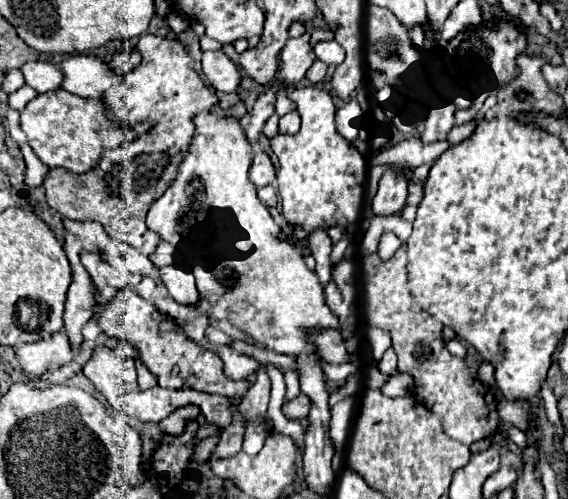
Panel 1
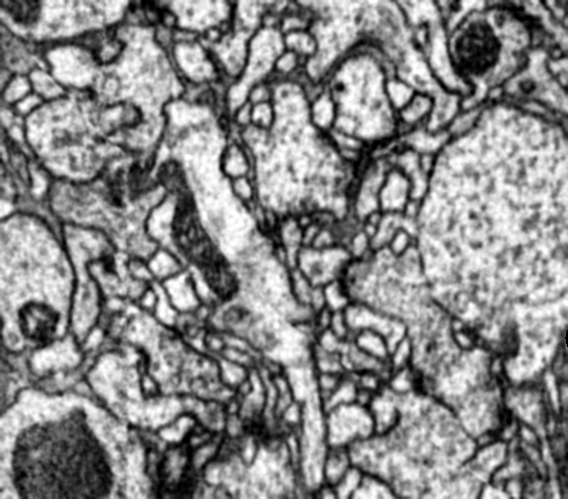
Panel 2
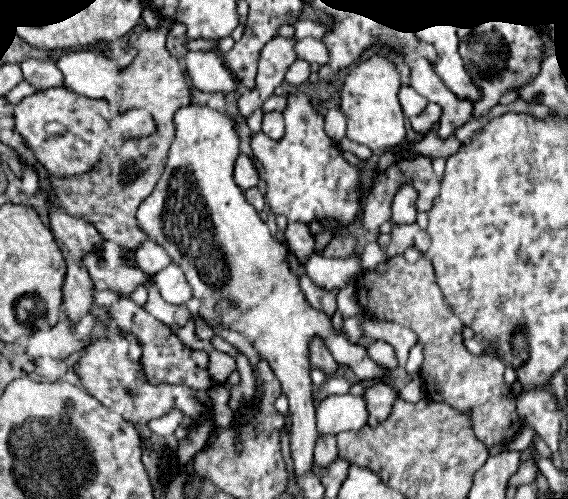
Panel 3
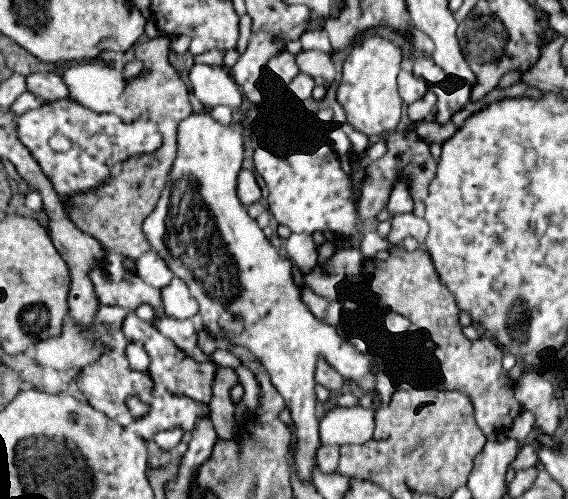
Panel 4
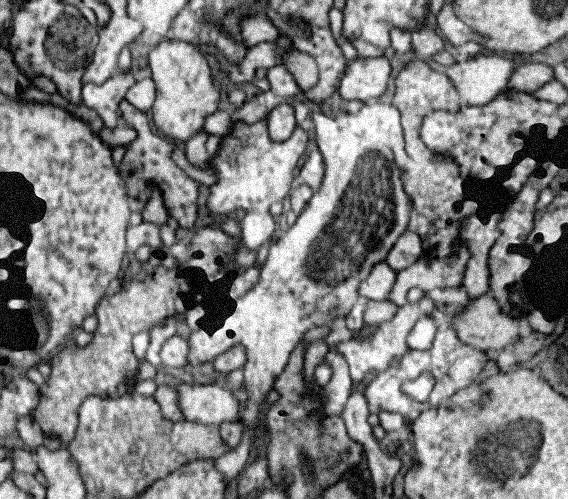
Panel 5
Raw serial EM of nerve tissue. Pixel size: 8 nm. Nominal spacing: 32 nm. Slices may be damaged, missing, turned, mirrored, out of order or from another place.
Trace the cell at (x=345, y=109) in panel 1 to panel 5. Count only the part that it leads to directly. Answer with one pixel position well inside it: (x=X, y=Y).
(x=217, y=124)

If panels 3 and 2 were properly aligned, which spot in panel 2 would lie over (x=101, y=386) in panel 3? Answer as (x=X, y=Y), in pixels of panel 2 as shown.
(x=112, y=395)

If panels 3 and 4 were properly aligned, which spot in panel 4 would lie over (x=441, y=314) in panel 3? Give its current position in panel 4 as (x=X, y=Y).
(x=438, y=301)

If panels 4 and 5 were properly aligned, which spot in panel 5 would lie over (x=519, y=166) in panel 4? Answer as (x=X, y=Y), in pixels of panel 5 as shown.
(x=34, y=173)

